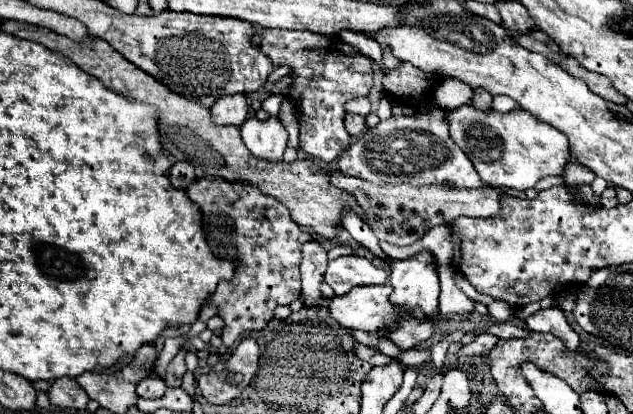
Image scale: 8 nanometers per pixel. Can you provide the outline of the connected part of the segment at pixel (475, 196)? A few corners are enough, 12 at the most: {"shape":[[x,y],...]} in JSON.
{"shape":[[329,170],[379,240],[413,244],[459,216],[495,216],[495,188],[375,186]]}

